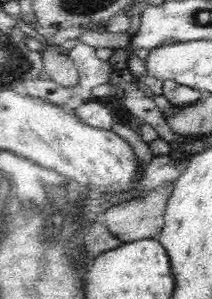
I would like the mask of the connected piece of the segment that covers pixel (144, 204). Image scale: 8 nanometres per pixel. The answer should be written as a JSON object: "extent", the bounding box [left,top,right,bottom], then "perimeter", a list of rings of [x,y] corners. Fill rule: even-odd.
{"extent":[102,181,174,243],"perimeter":[[[169,181],[160,190],[109,207],[102,215],[109,231],[123,243],[157,238],[164,227],[165,210],[173,188],[174,181]]]}

